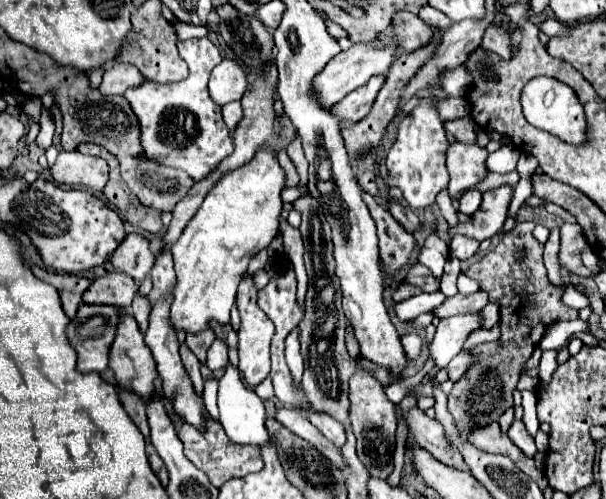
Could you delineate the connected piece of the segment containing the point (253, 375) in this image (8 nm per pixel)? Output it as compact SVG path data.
M253 274L245 276L243 282L239 284L237 290L237 310L241 316L241 328L239 328L239 370L243 374L243 378L247 380L249 386L257 386L261 380L265 380L269 376L269 346L271 346L271 338L275 334L275 326L271 322L271 318L259 308L257 304L257 286L253 282Z

